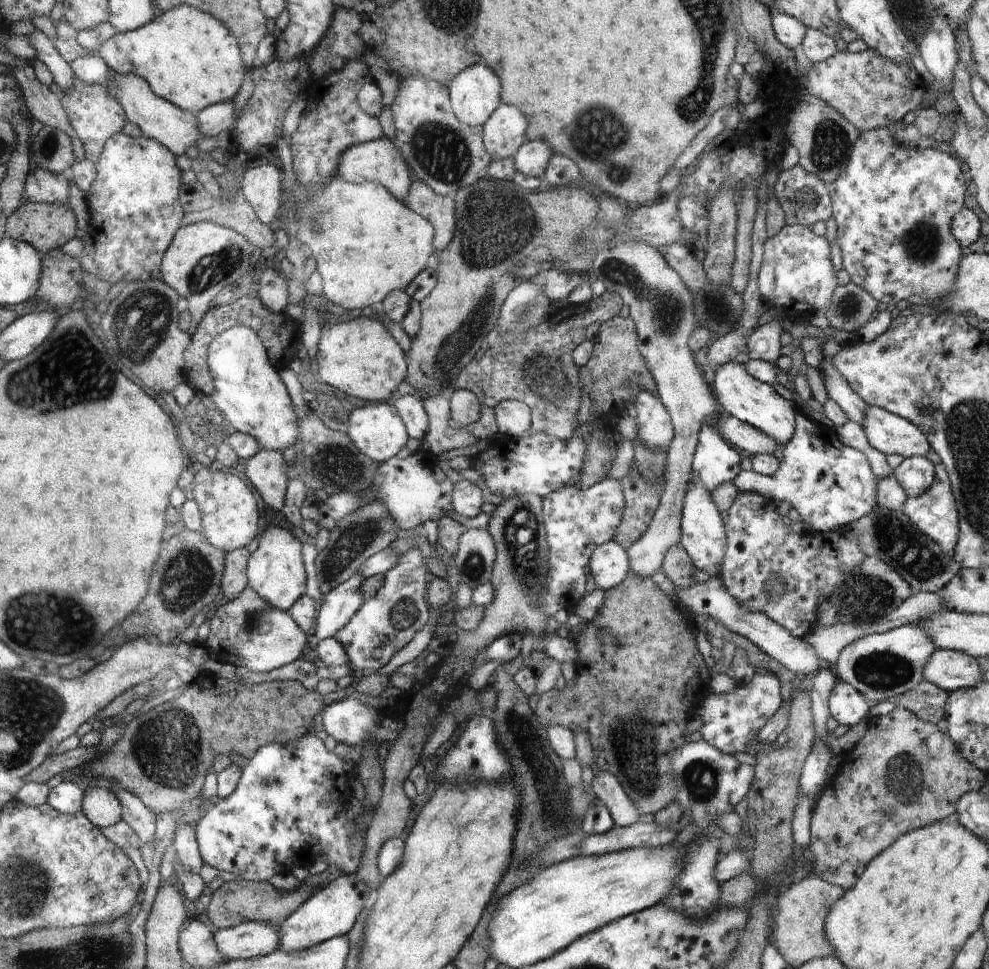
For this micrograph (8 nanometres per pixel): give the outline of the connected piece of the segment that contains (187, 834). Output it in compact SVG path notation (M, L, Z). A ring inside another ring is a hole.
M181 826L175 836L175 847L177 848L177 859L180 860L186 874L198 874L206 864L203 859L201 848L196 836L197 827Z

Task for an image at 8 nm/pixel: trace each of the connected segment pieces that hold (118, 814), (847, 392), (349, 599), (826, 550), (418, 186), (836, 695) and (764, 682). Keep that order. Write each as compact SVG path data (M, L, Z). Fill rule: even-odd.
M92 788L86 792L85 813L99 827L111 827L124 819L120 797L109 788Z
M825 354L819 365L819 369L824 371L824 385L828 396L846 412L850 421L862 425L868 404L860 398L859 394L856 394L855 390L852 390L848 381L834 368L834 364L828 360L828 356Z
M353 574L346 582L322 597L318 605L313 641L332 638L352 620L363 605L363 594L360 594L362 582L360 574Z
M739 493L728 509L728 519L723 522L726 552L719 576L724 588L750 612L762 611L769 620L786 628L792 636L804 639L808 628L817 620L818 602L828 601L836 586L844 582L846 573L864 562L866 554L858 544L858 536L852 534L847 527L838 528L838 532L832 530L832 534L828 535L811 531L798 536L790 526L786 528L776 512L774 501L758 493ZM832 538L836 538L836 548L832 546ZM772 574L780 578L784 592L770 600L766 596L764 584Z
M416 180L402 201L432 223L435 228L435 253L451 244L458 226L453 196L437 195L427 183Z
M842 680L832 688L829 698L829 715L846 726L858 725L868 712L868 702L862 694Z
M756 672L747 683L737 684L734 692L708 695L701 710L703 725L699 731L702 738L724 754L734 756L736 752L746 752L750 740L782 708L781 684L779 677L772 672Z

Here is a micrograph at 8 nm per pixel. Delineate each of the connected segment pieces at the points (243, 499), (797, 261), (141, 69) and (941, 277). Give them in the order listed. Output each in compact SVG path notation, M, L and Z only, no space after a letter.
M204 467L195 476L193 493L203 514L204 533L208 540L227 553L244 548L258 534L258 506L244 478L224 472L224 467Z
M785 225L778 234L767 237L756 282L761 296L780 306L788 316L804 320L818 310L826 310L838 286L828 240L816 235L811 227Z
M180 5L162 12L160 18L138 30L116 32L108 42L104 42L99 55L120 76L137 74L148 80L152 88L162 98L166 98L184 110L202 113L220 102L231 102L240 94L244 86L243 50L239 38L214 14L204 12L190 5Z
M876 128L874 130L866 130L860 133L860 138L856 142L855 148L852 150L850 161L847 168L840 177L828 186L830 198L832 202L833 217L837 224L837 242L841 250L843 269L848 272L850 280L861 286L866 292L869 292L878 302L882 304L893 304L900 300L906 300L910 296L920 296L920 298L944 299L948 292L954 290L956 278L958 277L958 264L962 258L962 248L960 243L954 238L951 231L952 219L958 214L964 206L964 192L966 192L966 182L964 182L964 174L958 166L958 162L948 156L948 153L942 154L932 147L926 149L906 148L898 143L890 134L888 128Z

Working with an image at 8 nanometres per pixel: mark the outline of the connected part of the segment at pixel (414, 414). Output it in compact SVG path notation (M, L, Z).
M402 395L393 403L412 438L423 440L428 432L428 414L417 395Z

